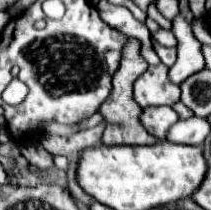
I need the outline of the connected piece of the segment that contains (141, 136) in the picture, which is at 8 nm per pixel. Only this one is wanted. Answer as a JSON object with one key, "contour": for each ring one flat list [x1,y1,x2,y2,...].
{"contour":[[127,38,121,54,119,70,113,74,113,90,109,94,109,102,101,106,101,114,107,120,107,128,103,132,103,144,105,146,145,146,145,144,157,144,159,140,153,138,141,124,141,106,133,100,133,82,149,68,145,58,141,56,141,42,137,38]]}

